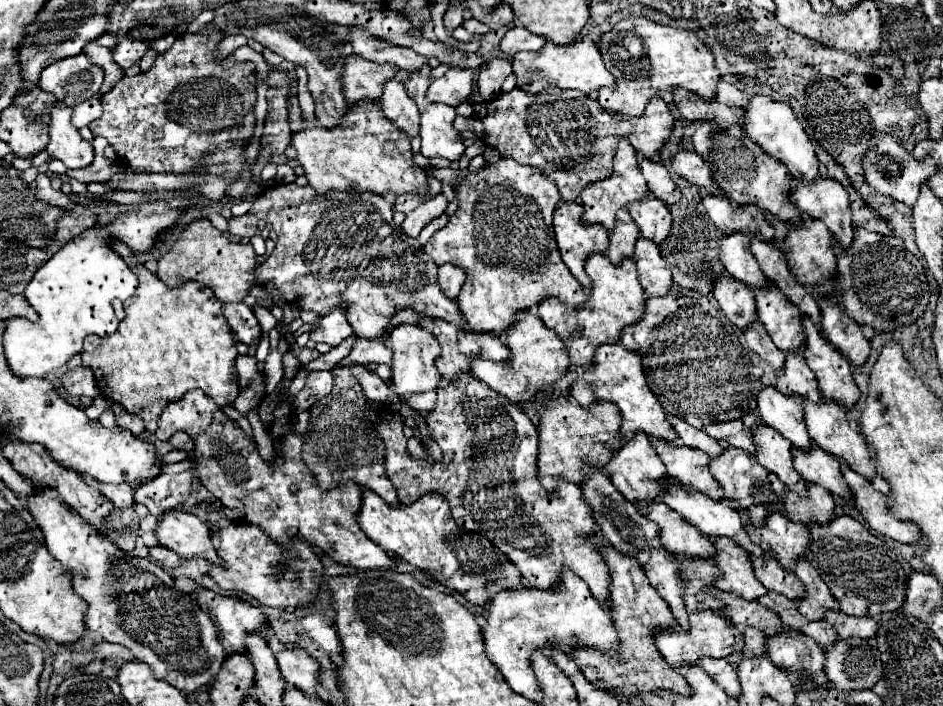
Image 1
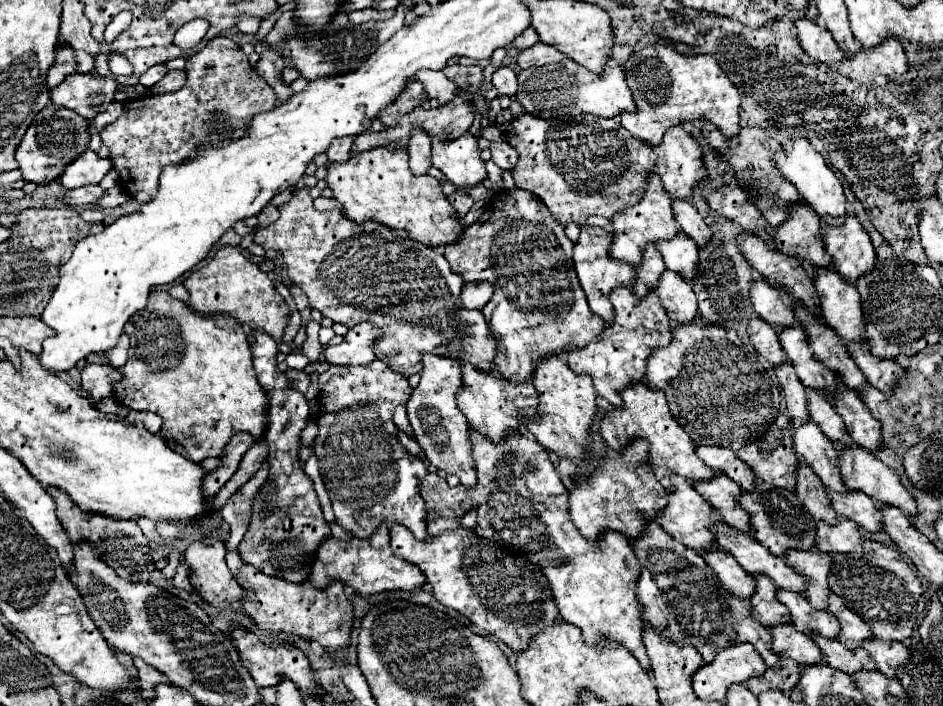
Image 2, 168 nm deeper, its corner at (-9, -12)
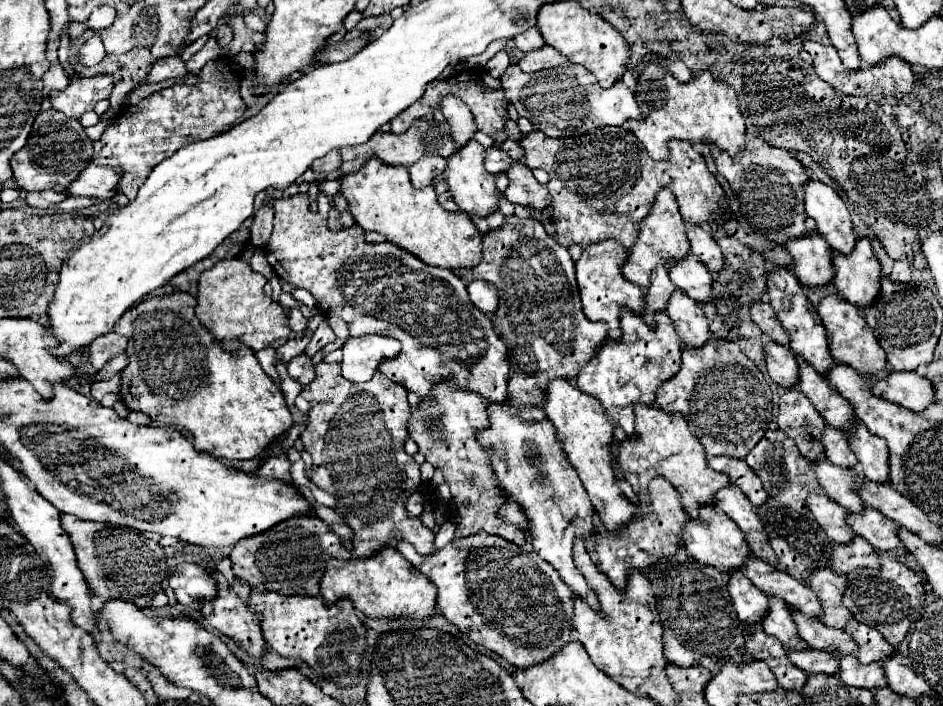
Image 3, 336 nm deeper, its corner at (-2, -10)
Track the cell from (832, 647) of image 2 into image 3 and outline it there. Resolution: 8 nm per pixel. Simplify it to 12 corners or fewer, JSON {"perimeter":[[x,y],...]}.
{"perimeter":[[841,656],[837,678],[847,686],[887,686],[879,662]]}

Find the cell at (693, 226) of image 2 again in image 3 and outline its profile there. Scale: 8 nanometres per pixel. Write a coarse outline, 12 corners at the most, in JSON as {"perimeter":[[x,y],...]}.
{"perimeter":[[685,224],[691,254],[709,270],[723,268],[719,244],[699,224]]}

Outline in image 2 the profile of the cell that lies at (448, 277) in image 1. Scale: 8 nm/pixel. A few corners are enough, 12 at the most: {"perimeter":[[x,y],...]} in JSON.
{"perimeter":[[486,282],[462,288],[464,308],[482,310],[494,294]]}

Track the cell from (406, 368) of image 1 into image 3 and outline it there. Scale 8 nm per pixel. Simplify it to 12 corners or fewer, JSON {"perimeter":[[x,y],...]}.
{"perimeter":[[443,378],[419,400],[409,436],[443,470],[461,518],[523,546],[497,518],[503,490],[471,430],[487,402]]}

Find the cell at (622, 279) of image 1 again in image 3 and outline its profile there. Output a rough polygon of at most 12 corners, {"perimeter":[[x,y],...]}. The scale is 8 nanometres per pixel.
{"perimeter":[[627,306],[621,338],[581,366],[595,396],[625,434],[633,402],[655,404],[679,370],[681,340],[665,312],[655,326]]}

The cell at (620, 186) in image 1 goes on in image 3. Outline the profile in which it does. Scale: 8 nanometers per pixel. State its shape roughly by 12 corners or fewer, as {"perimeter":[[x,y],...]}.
{"perimeter":[[661,188],[621,272],[647,286],[657,264],[689,254],[675,196]]}

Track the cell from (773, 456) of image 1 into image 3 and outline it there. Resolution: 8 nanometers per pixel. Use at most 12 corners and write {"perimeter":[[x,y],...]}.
{"perimeter":[[809,494],[807,508],[837,544],[855,532],[845,524],[847,510],[825,494]]}

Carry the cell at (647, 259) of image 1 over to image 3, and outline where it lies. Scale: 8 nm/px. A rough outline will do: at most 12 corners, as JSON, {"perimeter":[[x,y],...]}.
{"perimeter":[[683,290],[671,292],[665,312],[685,346],[711,338],[701,306]]}

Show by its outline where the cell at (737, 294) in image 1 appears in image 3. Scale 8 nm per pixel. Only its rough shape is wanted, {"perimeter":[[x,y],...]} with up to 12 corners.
{"perimeter":[[767,342],[767,372],[779,386],[799,378],[795,354]]}

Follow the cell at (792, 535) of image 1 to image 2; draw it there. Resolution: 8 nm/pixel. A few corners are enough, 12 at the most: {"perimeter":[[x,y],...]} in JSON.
{"perimeter":[[790,550],[786,564],[806,578],[806,600],[828,610],[832,556]]}

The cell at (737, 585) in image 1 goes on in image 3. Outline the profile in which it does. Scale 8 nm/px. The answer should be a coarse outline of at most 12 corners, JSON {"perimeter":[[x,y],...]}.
{"perimeter":[[769,596],[761,626],[785,648],[807,648],[791,620],[789,606]]}

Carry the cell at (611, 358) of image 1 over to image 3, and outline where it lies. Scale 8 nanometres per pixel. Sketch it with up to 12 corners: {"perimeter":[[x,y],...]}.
{"perimeter":[[635,404],[615,460],[641,502],[667,478],[687,516],[729,484],[679,412]]}

